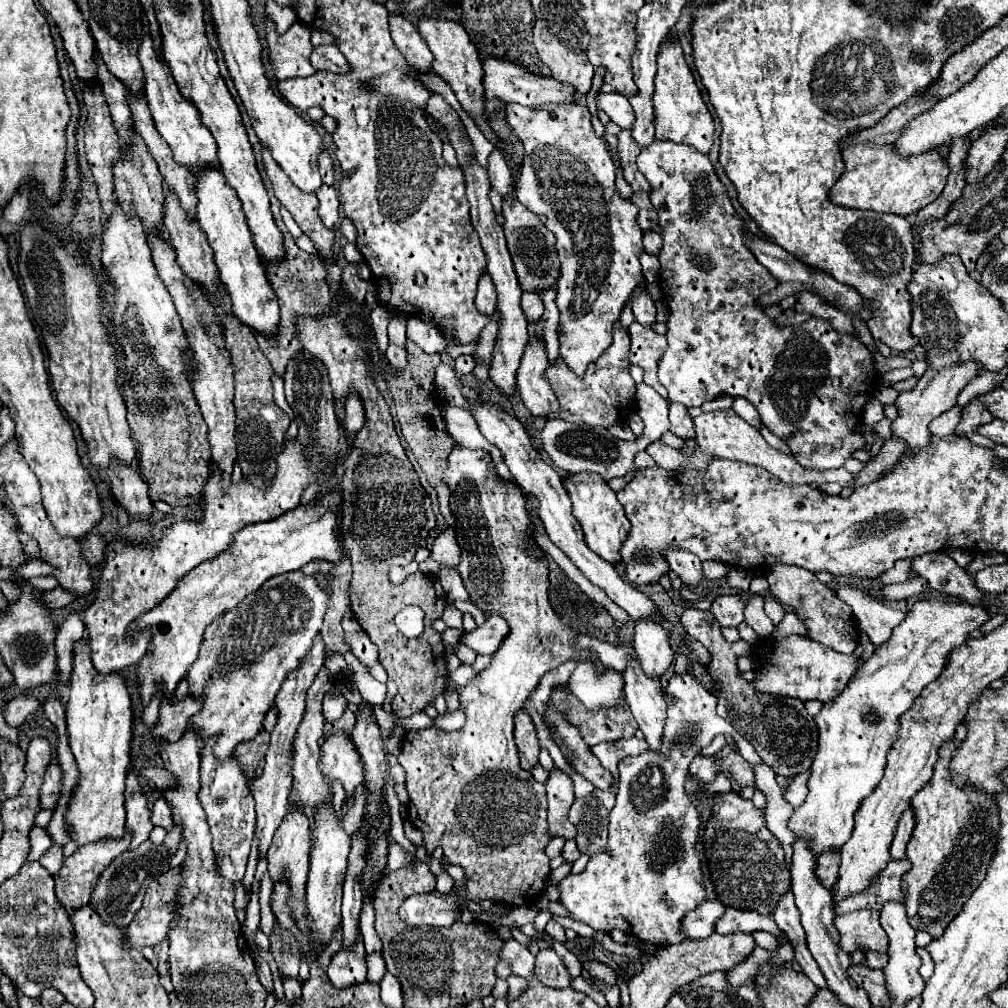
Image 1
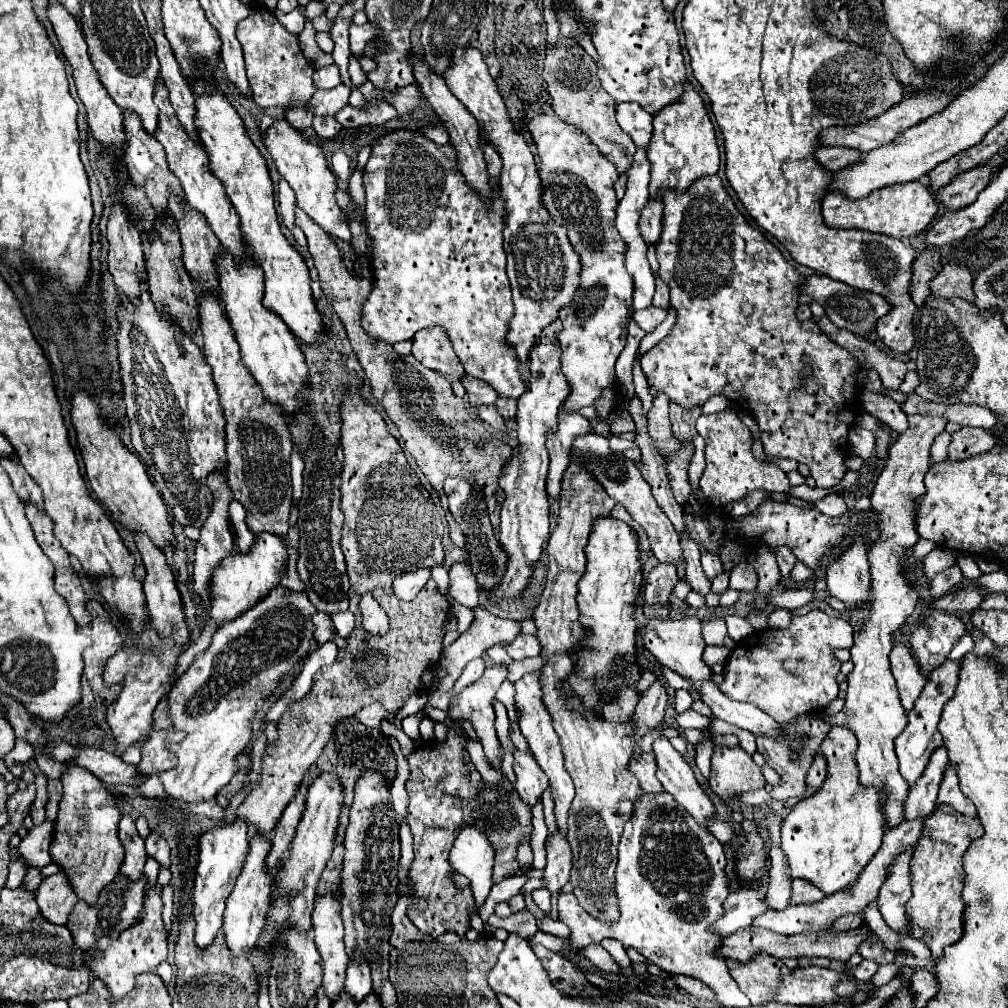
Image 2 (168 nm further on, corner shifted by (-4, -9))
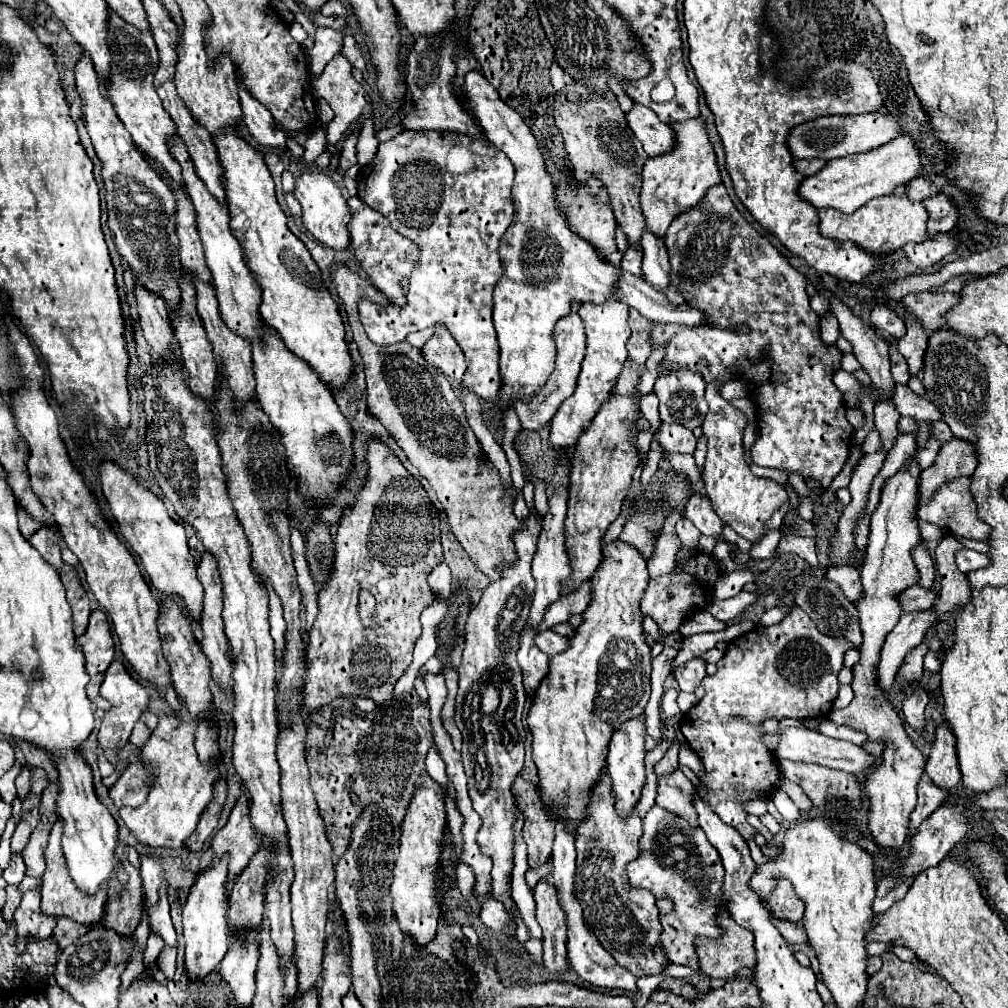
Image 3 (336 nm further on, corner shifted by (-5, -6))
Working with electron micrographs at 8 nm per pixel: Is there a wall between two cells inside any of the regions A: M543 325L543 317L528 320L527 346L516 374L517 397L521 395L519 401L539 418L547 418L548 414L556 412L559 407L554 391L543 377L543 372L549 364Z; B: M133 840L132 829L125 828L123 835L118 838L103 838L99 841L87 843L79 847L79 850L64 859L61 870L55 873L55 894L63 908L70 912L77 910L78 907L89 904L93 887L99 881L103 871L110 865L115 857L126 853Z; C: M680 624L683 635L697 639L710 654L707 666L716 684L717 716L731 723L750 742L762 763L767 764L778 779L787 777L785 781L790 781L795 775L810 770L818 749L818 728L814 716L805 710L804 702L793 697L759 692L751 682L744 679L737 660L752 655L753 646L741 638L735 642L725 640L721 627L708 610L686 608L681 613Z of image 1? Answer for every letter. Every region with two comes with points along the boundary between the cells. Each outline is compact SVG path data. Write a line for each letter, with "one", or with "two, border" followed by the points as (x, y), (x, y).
A: one
B: one
C: one

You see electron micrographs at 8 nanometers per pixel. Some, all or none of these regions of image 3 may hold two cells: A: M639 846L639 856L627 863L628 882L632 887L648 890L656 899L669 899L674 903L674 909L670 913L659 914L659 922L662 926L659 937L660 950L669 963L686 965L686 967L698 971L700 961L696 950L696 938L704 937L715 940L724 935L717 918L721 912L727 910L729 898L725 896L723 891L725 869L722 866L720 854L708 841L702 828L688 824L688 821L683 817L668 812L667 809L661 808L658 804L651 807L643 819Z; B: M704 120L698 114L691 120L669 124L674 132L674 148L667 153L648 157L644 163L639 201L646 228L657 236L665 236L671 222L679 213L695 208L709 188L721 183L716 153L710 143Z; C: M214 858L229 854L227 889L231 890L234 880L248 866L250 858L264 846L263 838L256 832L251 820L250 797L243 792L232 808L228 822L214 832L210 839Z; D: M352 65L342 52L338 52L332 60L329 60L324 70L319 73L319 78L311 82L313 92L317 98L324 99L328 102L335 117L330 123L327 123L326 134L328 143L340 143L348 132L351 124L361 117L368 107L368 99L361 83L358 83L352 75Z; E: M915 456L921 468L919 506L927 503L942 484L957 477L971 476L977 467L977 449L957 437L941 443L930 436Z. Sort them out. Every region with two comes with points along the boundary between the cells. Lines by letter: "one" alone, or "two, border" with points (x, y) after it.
A: one
B: one
C: one
D: one
E: two, border (942, 443), (935, 460), (930, 466), (921, 470)

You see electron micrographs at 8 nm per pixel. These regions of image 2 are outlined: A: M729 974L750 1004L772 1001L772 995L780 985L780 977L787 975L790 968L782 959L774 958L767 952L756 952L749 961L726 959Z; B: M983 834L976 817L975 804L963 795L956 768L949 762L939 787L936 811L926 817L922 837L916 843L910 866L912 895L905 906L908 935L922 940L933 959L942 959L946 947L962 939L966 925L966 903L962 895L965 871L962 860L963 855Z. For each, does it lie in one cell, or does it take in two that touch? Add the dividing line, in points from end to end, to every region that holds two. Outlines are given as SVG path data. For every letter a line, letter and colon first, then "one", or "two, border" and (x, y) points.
A: one
B: two, border (936, 809), (939, 806), (950, 806), (963, 815), (975, 817)

